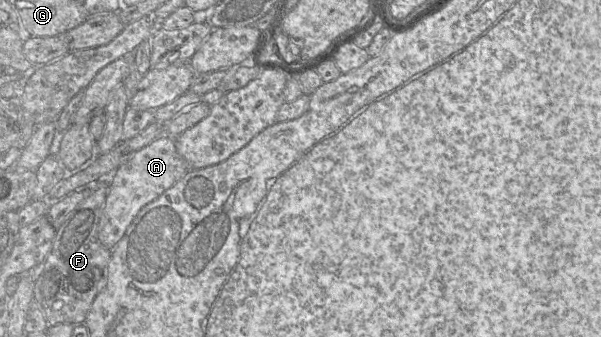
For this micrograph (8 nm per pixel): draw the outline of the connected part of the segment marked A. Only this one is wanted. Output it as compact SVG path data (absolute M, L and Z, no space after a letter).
M160 135L107 178L108 194L98 224L98 238L105 248L113 250L139 211L189 173L190 166L177 152L175 138Z

